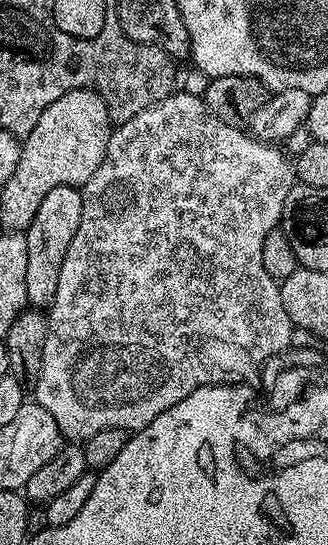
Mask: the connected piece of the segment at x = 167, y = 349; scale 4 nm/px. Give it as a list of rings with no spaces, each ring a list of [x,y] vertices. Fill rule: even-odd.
[[[174,91],[172,96],[163,98],[155,106],[143,110],[143,114],[135,114],[135,118],[114,127],[111,138],[107,142],[107,154],[103,158],[103,162],[99,162],[99,170],[95,170],[95,174],[91,174],[89,181],[83,185],[83,218],[79,218],[79,230],[75,230],[75,238],[71,238],[71,246],[67,246],[67,258],[63,258],[63,266],[59,270],[59,290],[55,290],[53,303],[47,309],[49,321],[47,342],[43,342],[43,362],[35,381],[35,387],[37,387],[36,403],[41,404],[43,410],[47,410],[47,414],[51,414],[51,418],[55,418],[62,437],[66,441],[84,442],[91,438],[91,434],[99,434],[99,430],[111,430],[112,428],[124,428],[130,434],[138,432],[139,429],[155,422],[155,418],[159,418],[159,414],[163,414],[163,410],[171,410],[171,406],[175,406],[175,402],[183,402],[183,398],[187,398],[187,394],[191,394],[203,386],[253,382],[253,379],[260,374],[261,367],[272,356],[279,355],[278,357],[280,357],[290,347],[294,326],[287,318],[287,310],[283,310],[278,281],[273,280],[271,274],[267,274],[267,270],[263,270],[263,238],[267,238],[267,234],[271,234],[271,230],[280,225],[283,202],[287,202],[287,194],[292,190],[294,183],[294,165],[291,163],[290,157],[280,147],[258,140],[256,136],[242,130],[238,125],[219,122],[219,118],[215,118],[215,114],[211,114],[207,110],[205,101],[200,95],[192,96],[189,92]]]

